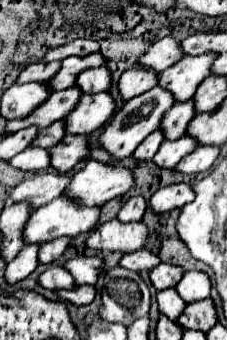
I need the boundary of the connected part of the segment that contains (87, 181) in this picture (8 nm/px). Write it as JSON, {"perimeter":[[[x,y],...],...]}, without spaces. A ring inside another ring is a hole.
{"perimeter":[[[88,161],[84,169],[74,173],[70,185],[66,187],[68,197],[74,197],[82,205],[104,205],[106,201],[114,197],[126,195],[134,187],[134,171],[128,167],[122,167],[120,163],[104,163],[104,161]]]}

